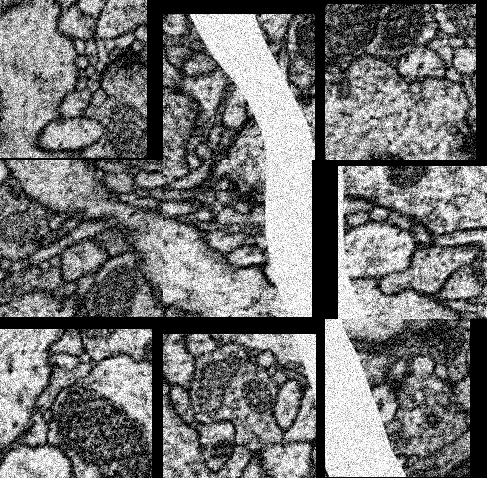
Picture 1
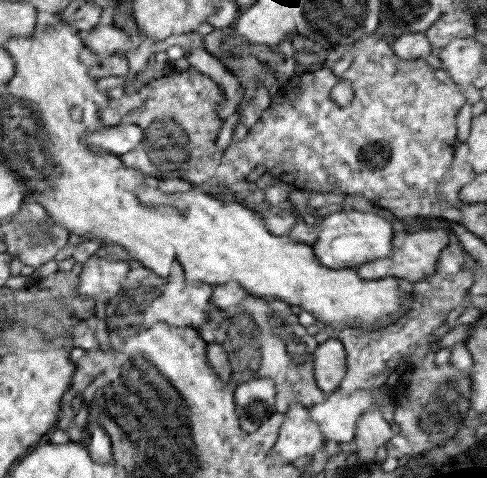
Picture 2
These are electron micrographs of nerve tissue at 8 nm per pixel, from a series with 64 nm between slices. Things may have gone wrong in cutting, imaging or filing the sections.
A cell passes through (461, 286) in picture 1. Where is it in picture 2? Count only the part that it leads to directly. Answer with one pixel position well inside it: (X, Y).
(452, 261)

